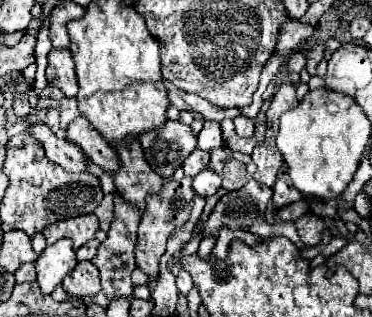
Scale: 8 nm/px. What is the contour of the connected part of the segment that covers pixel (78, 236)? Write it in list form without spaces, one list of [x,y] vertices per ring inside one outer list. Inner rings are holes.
[[[88,213],[88,215],[80,215],[80,217],[72,217],[72,219],[52,223],[42,233],[44,233],[48,245],[56,243],[62,237],[68,237],[74,243],[74,249],[78,249],[86,241],[94,239],[96,231],[98,231],[98,217],[94,213]]]

